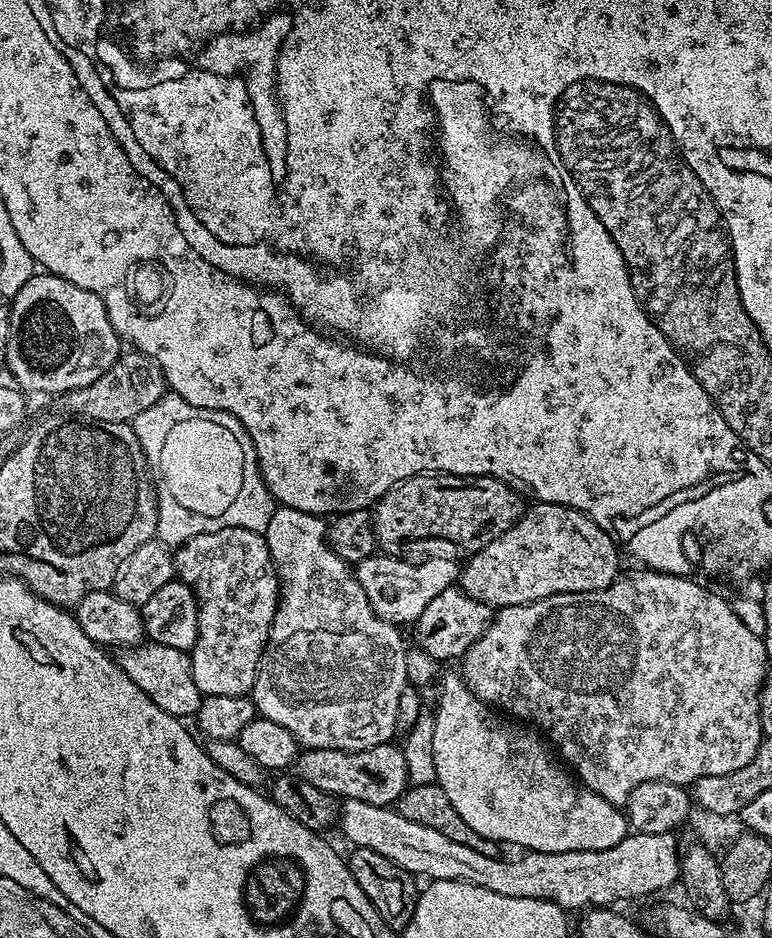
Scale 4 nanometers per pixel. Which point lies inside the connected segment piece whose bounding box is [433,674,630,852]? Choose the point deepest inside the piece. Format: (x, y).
(504, 781)

